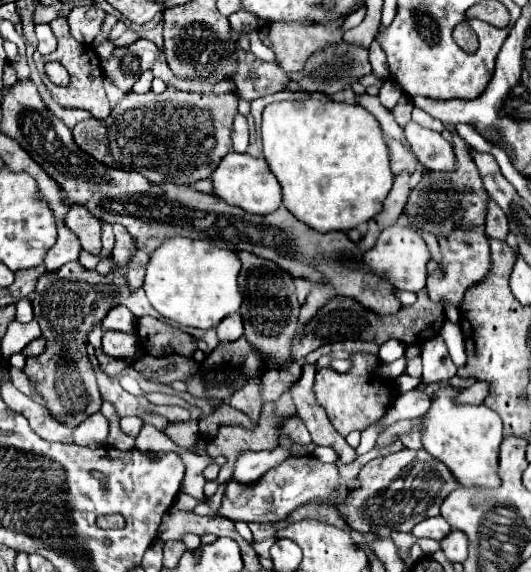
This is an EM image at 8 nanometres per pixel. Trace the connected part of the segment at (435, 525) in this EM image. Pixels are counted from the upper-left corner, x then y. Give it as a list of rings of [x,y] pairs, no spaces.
[[[441,515],[425,519],[425,521],[421,521],[421,523],[417,523],[413,527],[413,535],[415,537],[431,537],[435,541],[441,541],[449,531],[451,531],[451,527]]]

